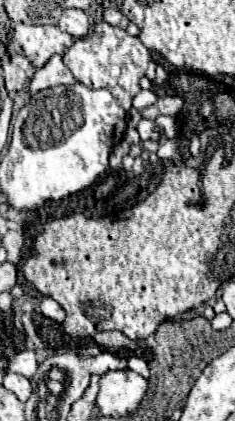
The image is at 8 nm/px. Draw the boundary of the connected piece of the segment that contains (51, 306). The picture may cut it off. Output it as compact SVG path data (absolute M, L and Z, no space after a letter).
M45 296L42 298L42 302L40 302L40 310L42 310L42 314L44 314L46 318L56 320L56 322L62 322L62 320L66 318L64 308L62 308L56 300L52 300L50 297Z

